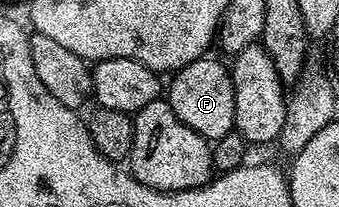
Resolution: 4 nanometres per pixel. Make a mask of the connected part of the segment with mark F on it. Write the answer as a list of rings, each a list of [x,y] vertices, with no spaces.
[[[204,57],[185,65],[170,76],[171,84],[165,87],[165,98],[173,113],[189,129],[201,133],[208,141],[225,137],[235,125],[235,94],[228,64],[218,63],[212,57]]]

